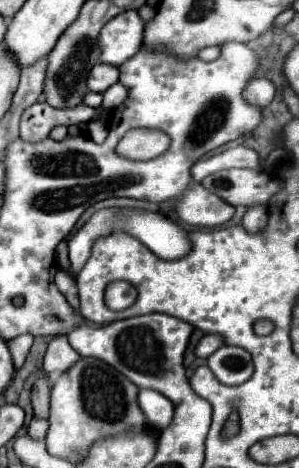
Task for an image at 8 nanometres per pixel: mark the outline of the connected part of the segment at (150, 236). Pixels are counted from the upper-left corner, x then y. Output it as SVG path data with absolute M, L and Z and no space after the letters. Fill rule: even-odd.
M108 208L108 210L96 212L96 214L88 220L88 224L68 242L68 248L70 248L70 270L72 270L72 272L68 272L68 274L70 274L70 276L76 276L76 274L82 270L82 266L86 264L94 240L96 240L98 236L110 234L110 232L114 232L114 230L124 230L124 232L136 236L138 240L142 240L142 242L144 242L158 258L162 258L162 260L178 260L178 258L184 258L184 256L190 252L190 248L192 248L190 238L188 238L188 232L186 232L182 226L178 226L176 222L170 222L170 220L168 220L166 216L162 216L162 214L152 214L152 212L144 212L144 210L124 210L124 212L120 212L120 210L116 210L116 208Z

